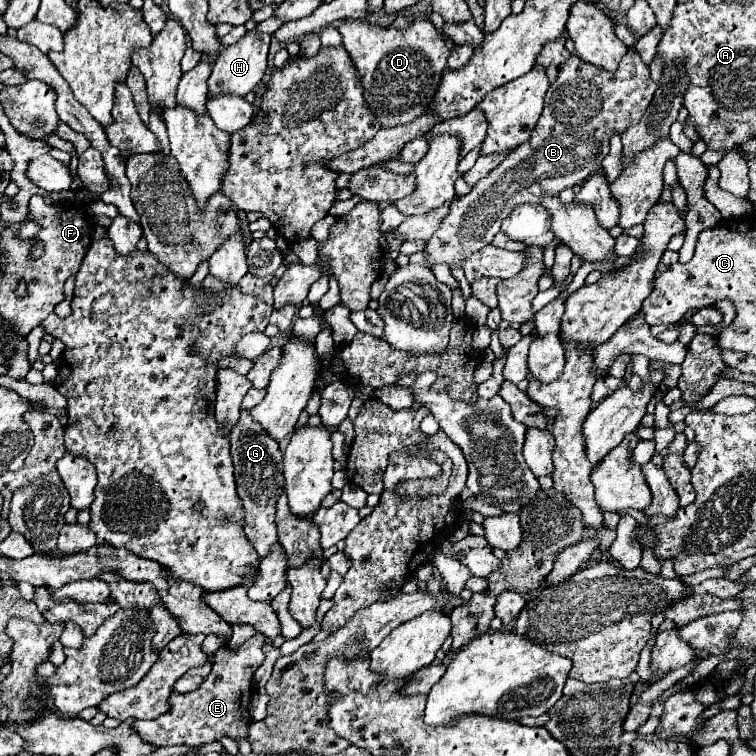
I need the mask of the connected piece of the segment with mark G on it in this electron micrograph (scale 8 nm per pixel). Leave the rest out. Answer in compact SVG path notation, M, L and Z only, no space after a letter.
M241 409L239 421L233 425L231 433L231 459L235 467L235 483L237 483L237 493L243 501L243 511L245 511L245 535L253 543L255 551L259 557L265 557L271 545L277 543L277 529L275 529L275 501L283 493L283 453L277 447L277 441L261 429L249 417L247 409Z

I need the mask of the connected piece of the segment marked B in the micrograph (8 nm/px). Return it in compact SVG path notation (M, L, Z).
M627 51L615 71L599 69L571 55L569 61L559 67L557 81L551 83L545 95L545 107L531 139L513 149L513 153L509 153L495 171L483 177L469 195L463 195L451 205L447 219L425 247L429 267L441 261L449 263L449 267L457 267L493 241L501 221L515 205L541 203L545 193L557 195L565 187L573 187L593 175L609 153L609 139L637 125L655 89L657 85L649 75L649 67L641 61L637 51Z

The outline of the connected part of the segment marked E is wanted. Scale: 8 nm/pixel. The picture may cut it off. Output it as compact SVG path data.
M255 633L249 637L241 647L237 649L225 649L221 647L215 653L215 663L201 687L197 691L189 693L173 693L171 695L171 709L169 713L151 719L151 721L135 721L135 729L145 739L145 743L151 743L155 747L167 747L167 745L203 745L219 741L221 737L229 735L231 739L239 741L241 737L247 737L251 715L249 715L249 701L251 701L251 677L255 669L265 659L265 637L261 633Z

